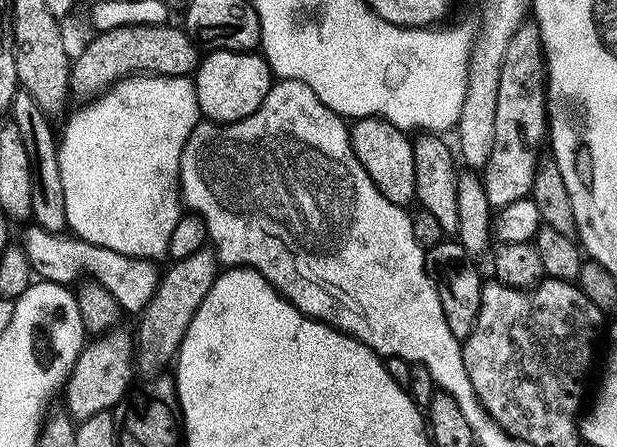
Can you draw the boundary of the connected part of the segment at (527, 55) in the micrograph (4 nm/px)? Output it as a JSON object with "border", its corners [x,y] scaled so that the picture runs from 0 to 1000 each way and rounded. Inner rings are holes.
{"border":[[[856,43],[833,72],[831,87],[820,112],[818,139],[814,141],[812,183],[807,186],[806,266],[801,268],[801,324],[791,367],[781,380],[781,407],[788,445],[799,470],[807,472],[835,450],[851,447],[861,434],[869,380],[874,376],[878,345],[875,322],[883,322],[888,306],[888,213],[885,192],[888,159],[882,105],[875,98],[875,60],[867,45]]]}

